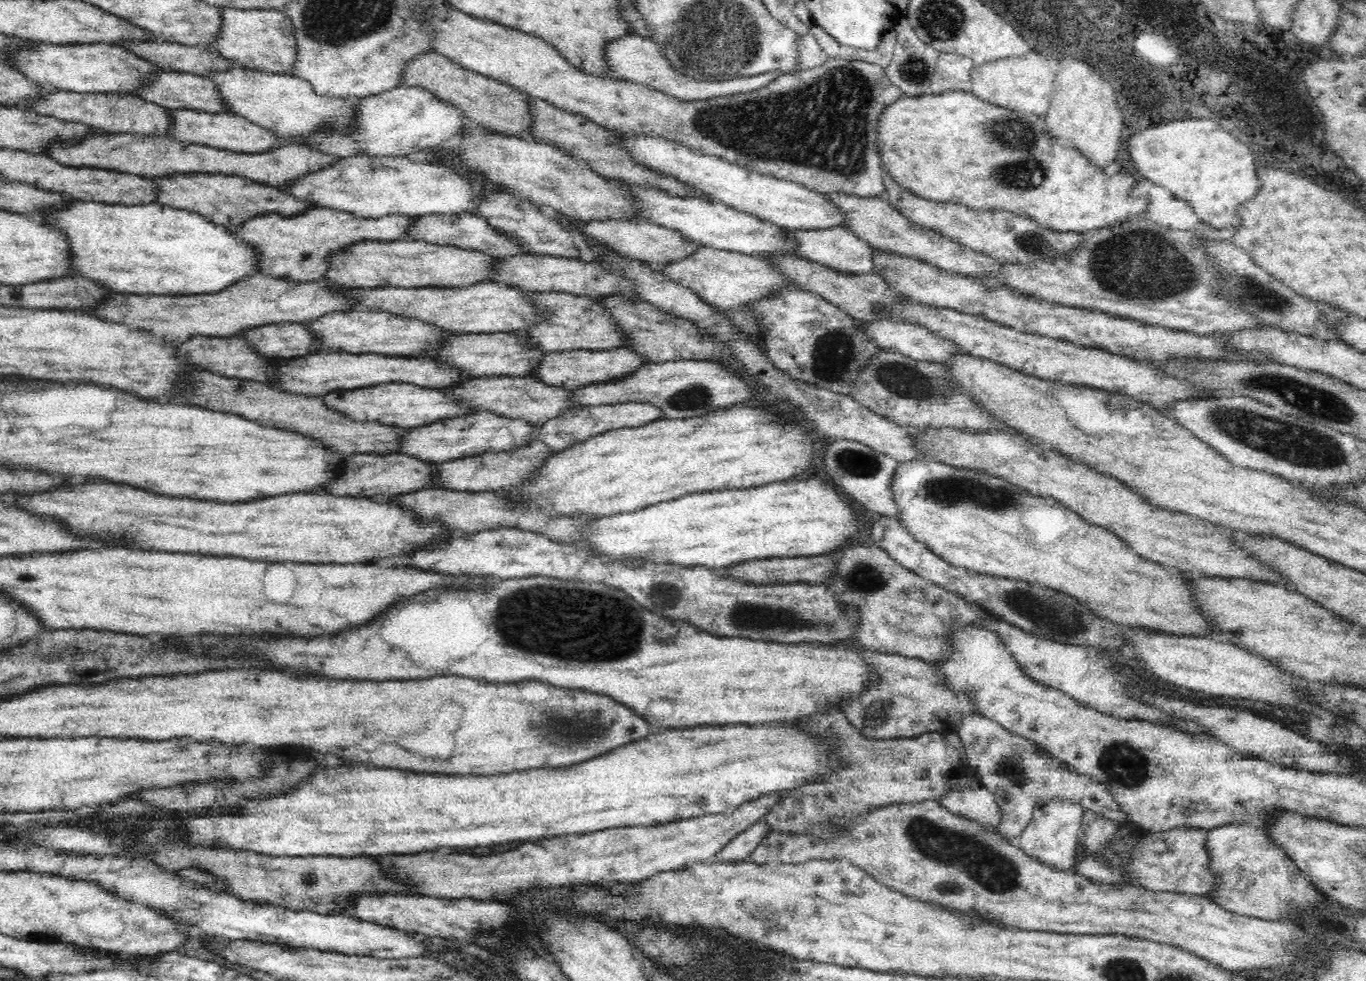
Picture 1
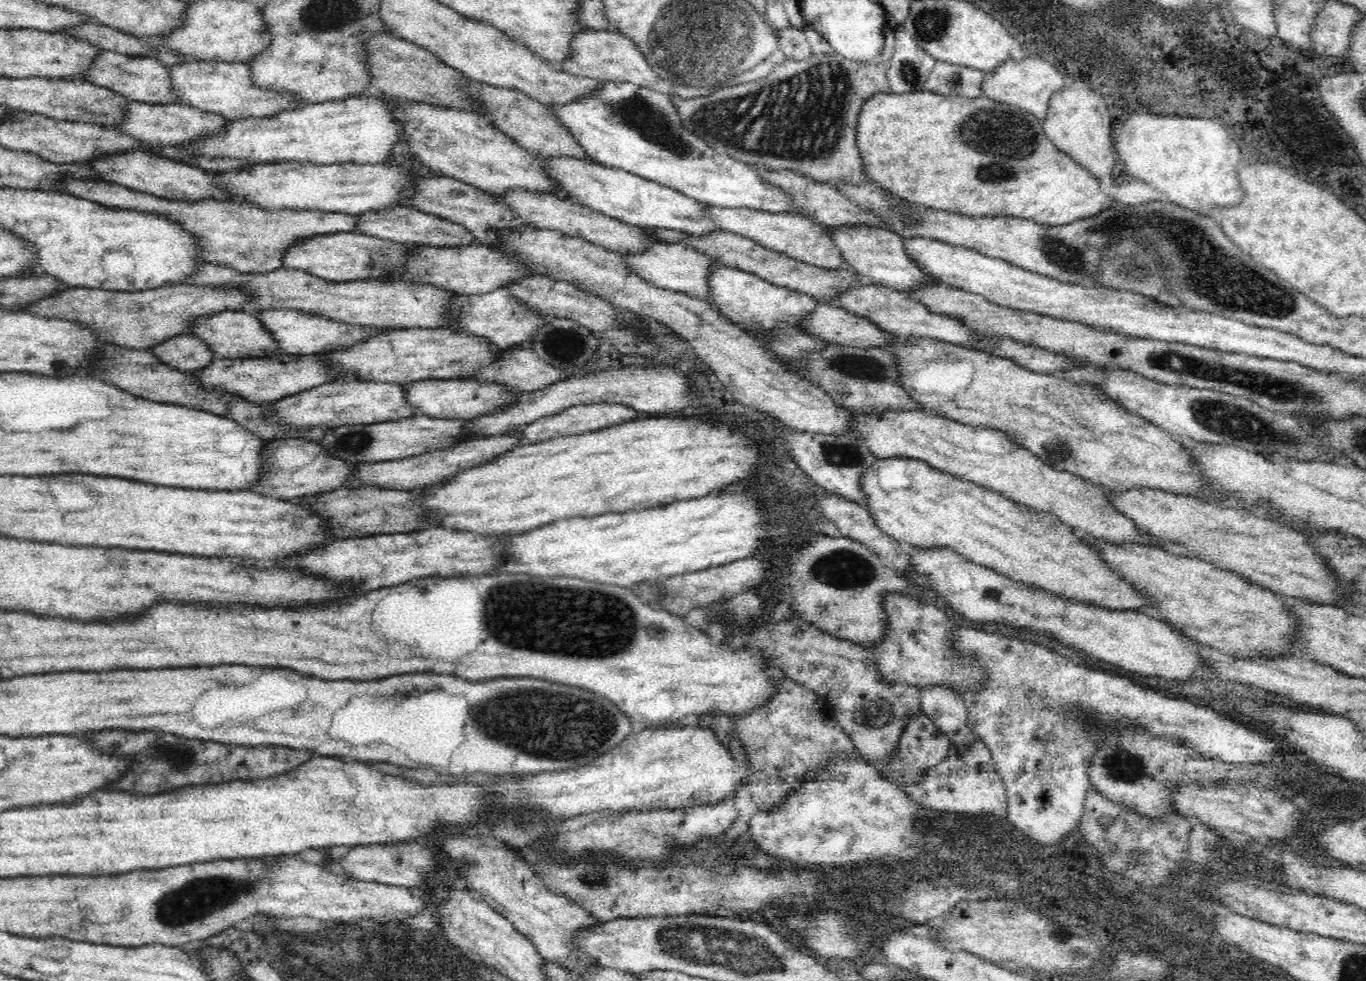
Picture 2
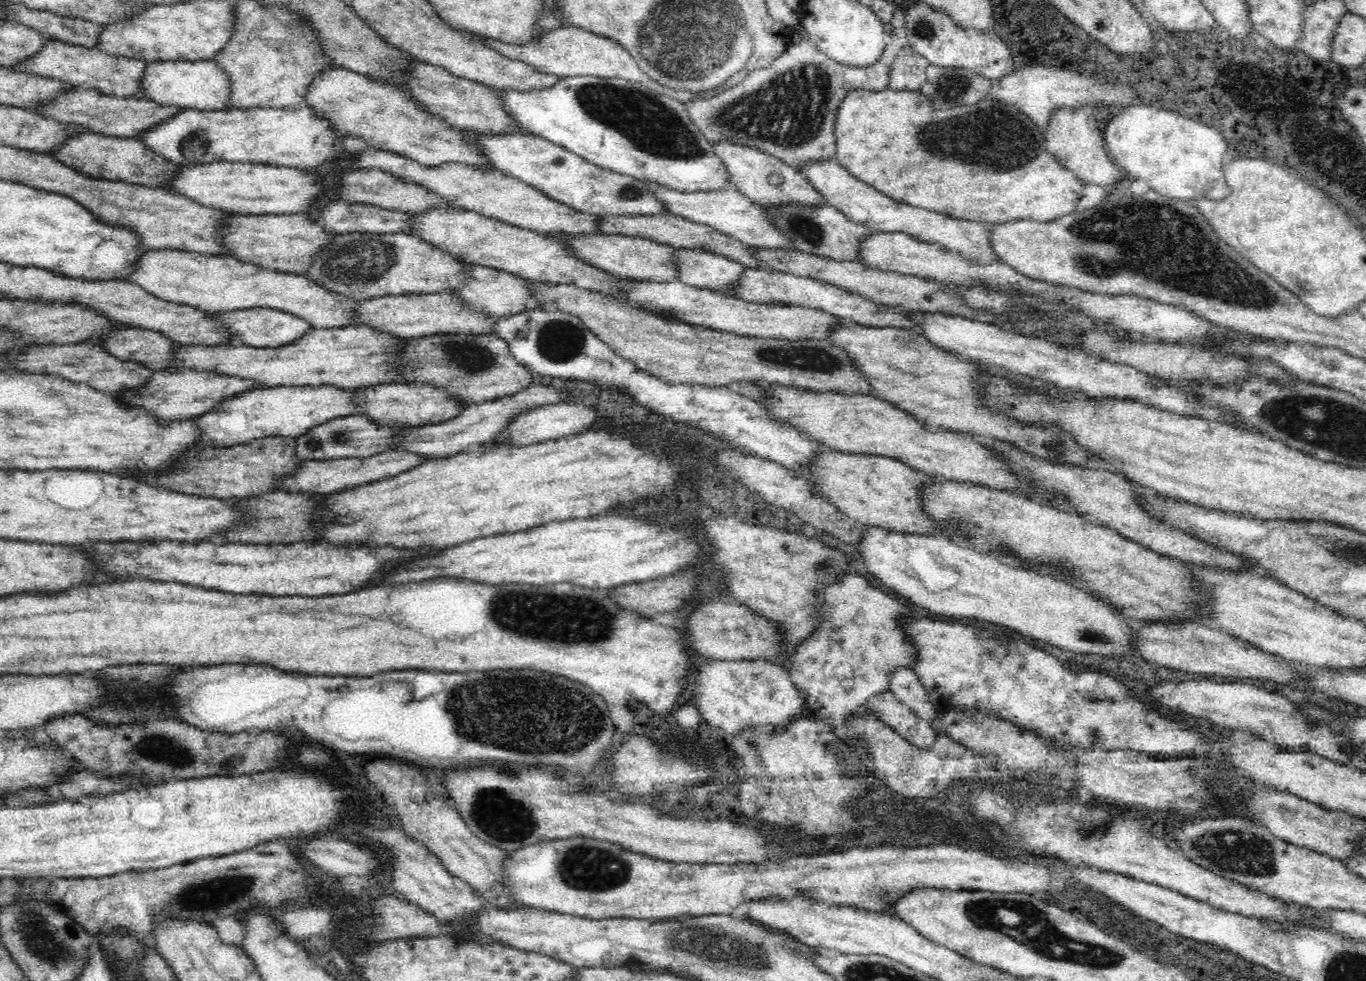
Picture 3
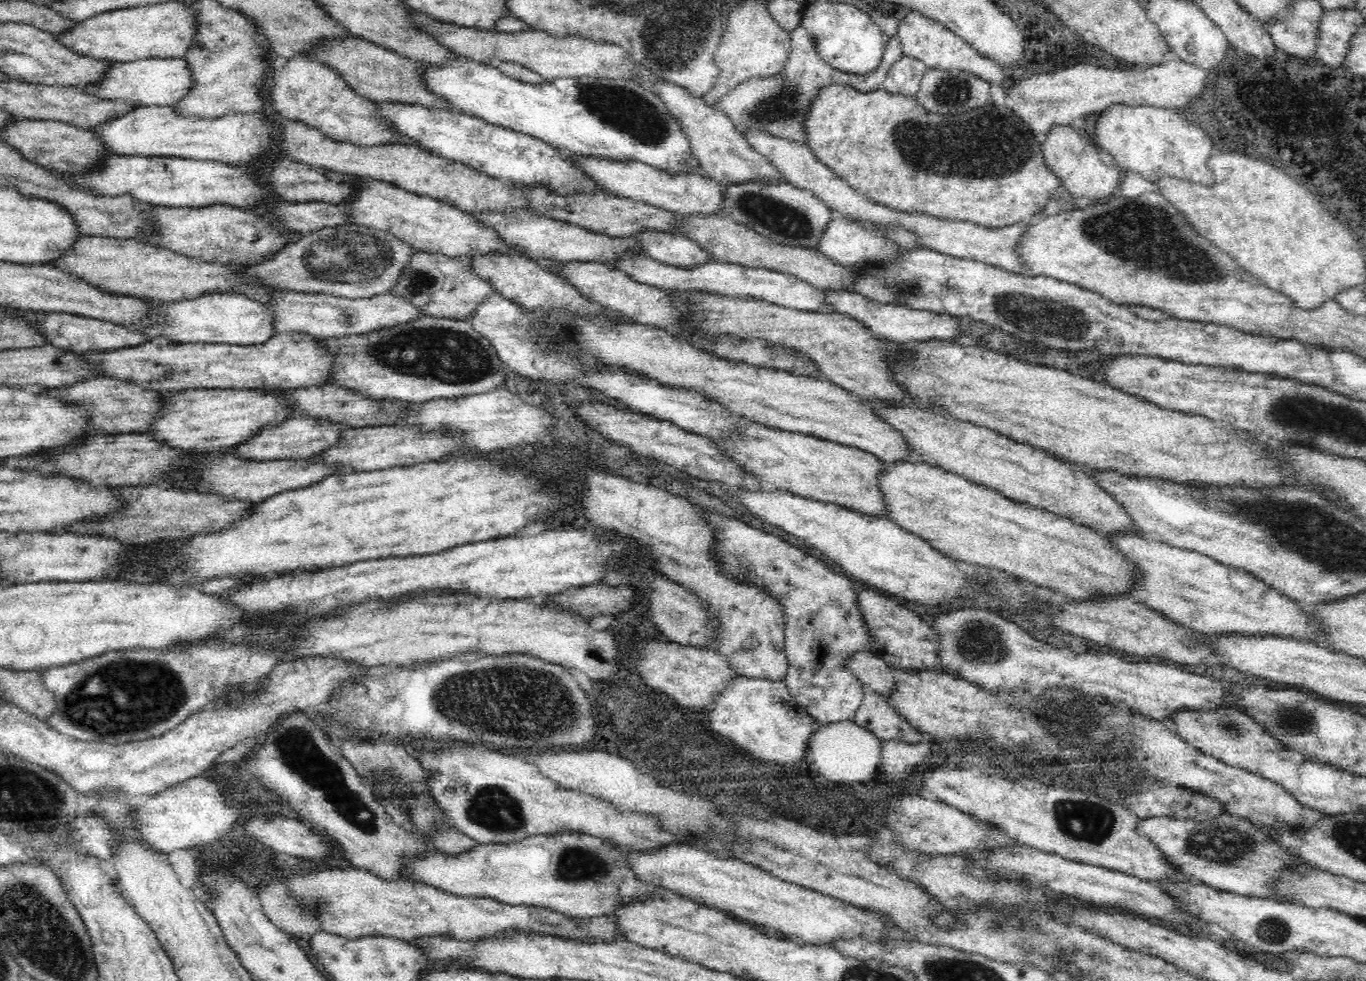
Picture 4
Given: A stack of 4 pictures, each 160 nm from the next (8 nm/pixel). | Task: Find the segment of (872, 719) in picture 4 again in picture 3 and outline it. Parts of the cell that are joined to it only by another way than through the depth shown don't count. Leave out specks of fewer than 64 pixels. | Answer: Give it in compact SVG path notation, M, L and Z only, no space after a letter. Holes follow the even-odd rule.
M886 691L872 696L865 703L865 708L878 713L884 723L888 723L910 744L922 750L932 750L938 745L938 730L934 730L931 722L920 718L914 710L896 698L894 693Z

